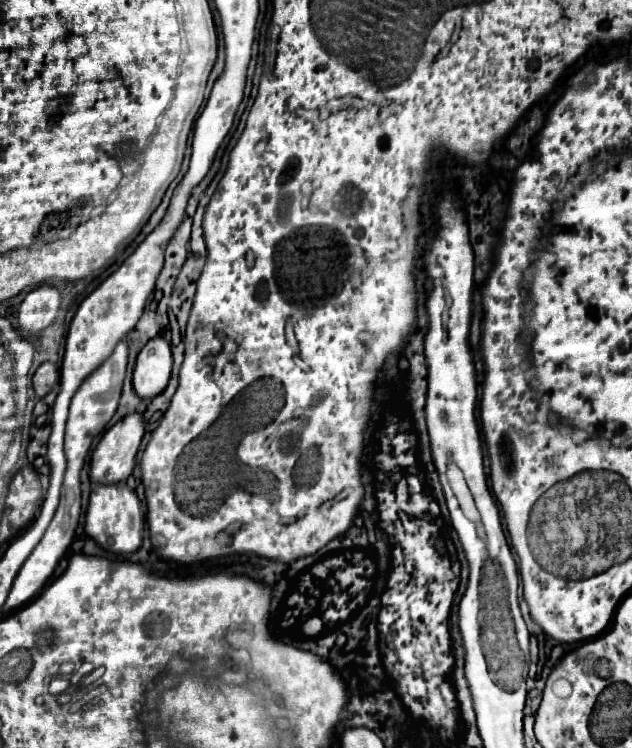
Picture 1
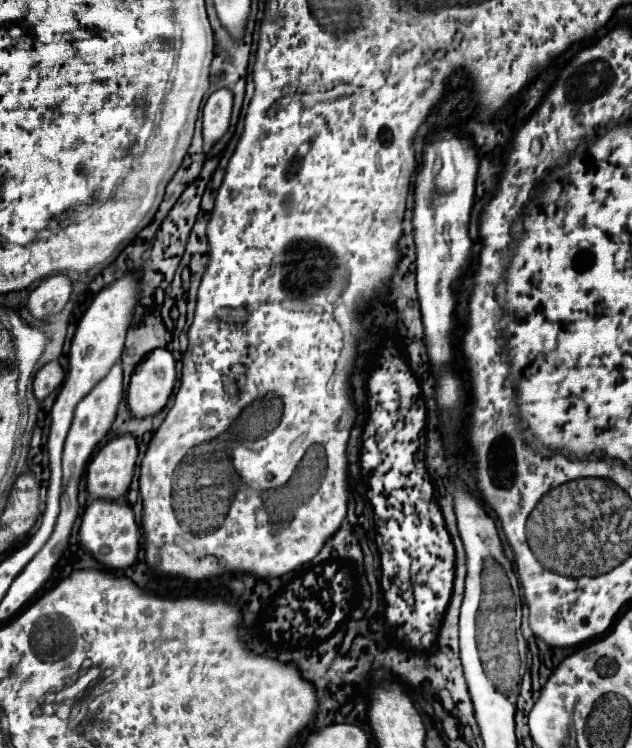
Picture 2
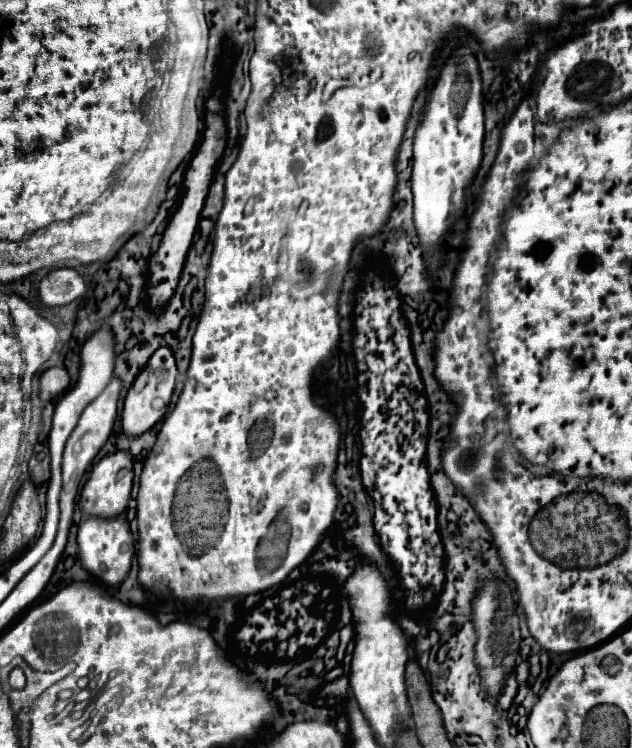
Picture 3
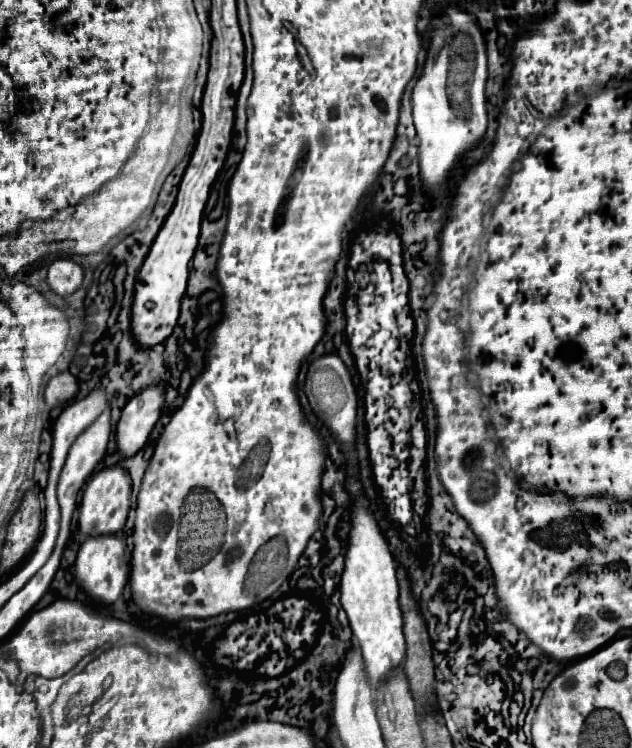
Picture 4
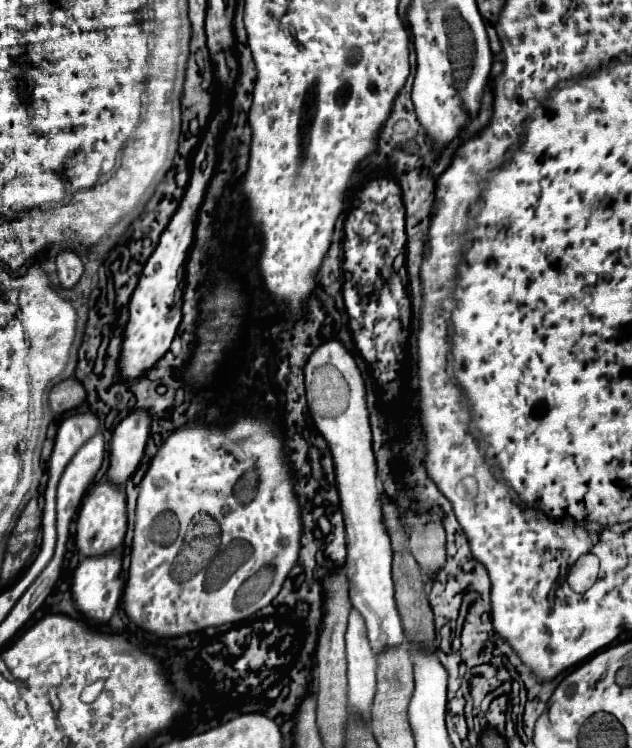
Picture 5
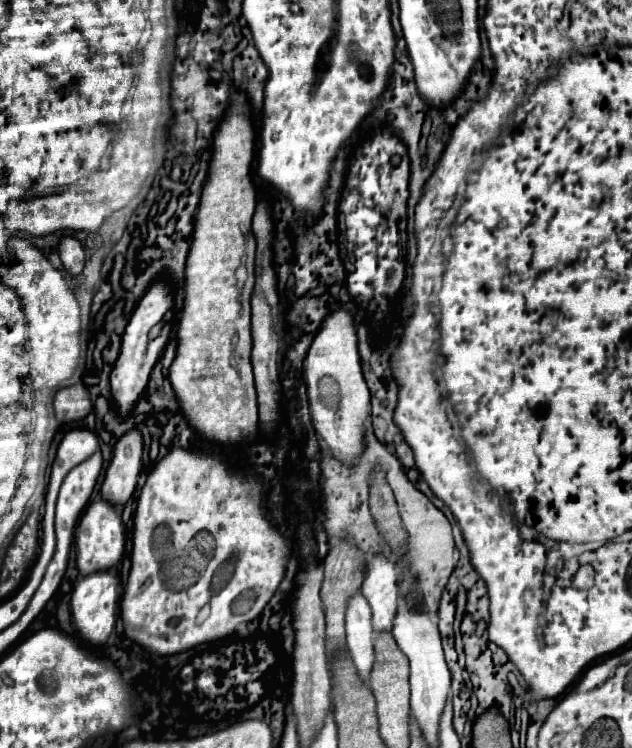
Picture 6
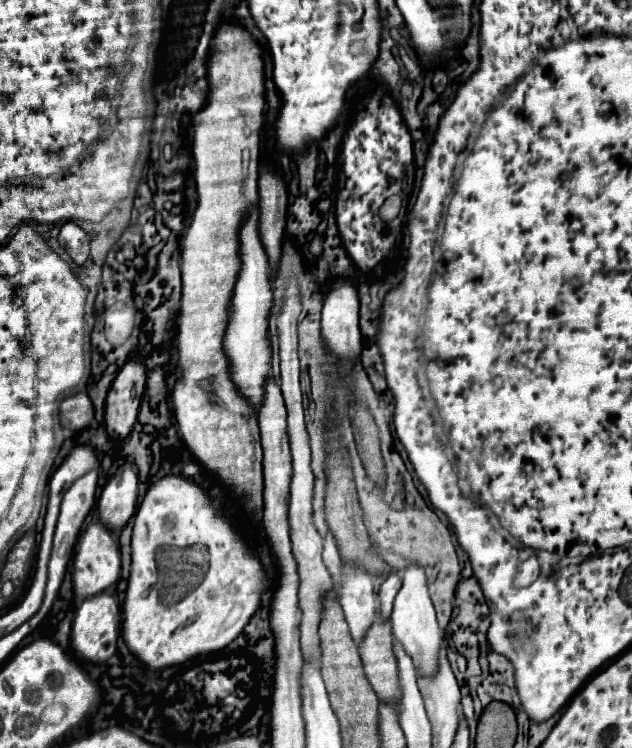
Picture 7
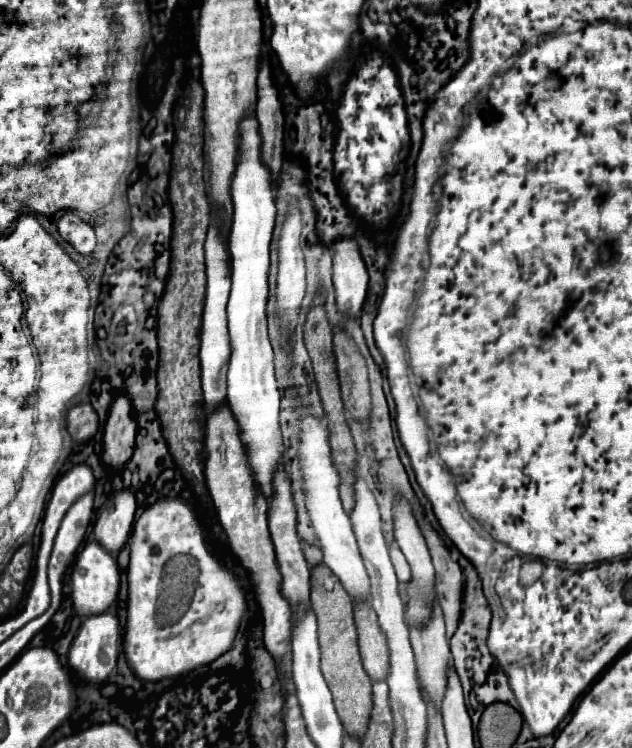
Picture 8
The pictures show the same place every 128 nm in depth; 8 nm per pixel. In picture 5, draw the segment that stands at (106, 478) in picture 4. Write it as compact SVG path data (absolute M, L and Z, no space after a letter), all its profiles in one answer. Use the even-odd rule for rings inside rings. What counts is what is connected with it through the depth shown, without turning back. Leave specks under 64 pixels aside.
M98 482L82 500L78 512L76 544L84 556L96 556L118 548L126 534L126 492L112 482Z

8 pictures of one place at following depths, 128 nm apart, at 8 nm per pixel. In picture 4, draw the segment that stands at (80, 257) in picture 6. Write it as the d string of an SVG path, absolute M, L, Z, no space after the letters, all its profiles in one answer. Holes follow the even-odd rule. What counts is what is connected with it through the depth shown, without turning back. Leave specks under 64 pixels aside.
M56 260L50 268L48 268L48 286L52 288L54 294L58 296L70 296L78 290L78 286L82 284L82 268L72 262L72 260Z

